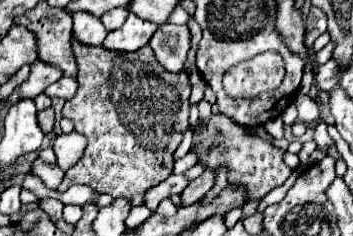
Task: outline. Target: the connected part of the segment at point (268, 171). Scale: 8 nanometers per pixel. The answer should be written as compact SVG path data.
M212 113L208 121L198 119L198 125L192 129L192 133L196 141L196 145L192 145L192 153L198 155L198 165L214 169L216 175L224 167L228 171L228 183L242 185L246 189L246 199L260 201L274 187L282 185L292 173L282 159L282 149L276 149L272 143L254 133L252 127L236 123L232 117L226 117L224 113Z

